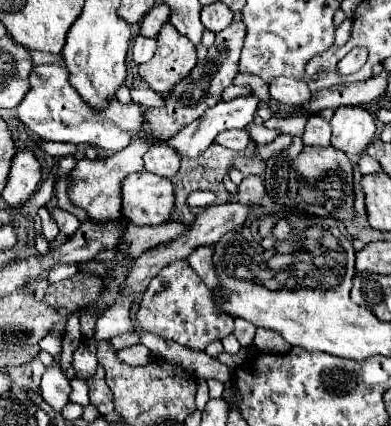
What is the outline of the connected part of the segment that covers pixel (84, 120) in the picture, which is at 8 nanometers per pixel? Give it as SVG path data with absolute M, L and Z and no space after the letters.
M55 64L35 66L33 74L29 76L29 84L31 84L29 94L17 106L17 118L41 140L69 144L87 142L91 146L117 152L129 144L129 138L135 136L137 128L141 128L143 124L141 110L135 102L121 104L119 100L115 100L111 102L111 106L107 106L107 110L91 110L91 106L87 106L79 92L69 84L69 74L65 66Z

